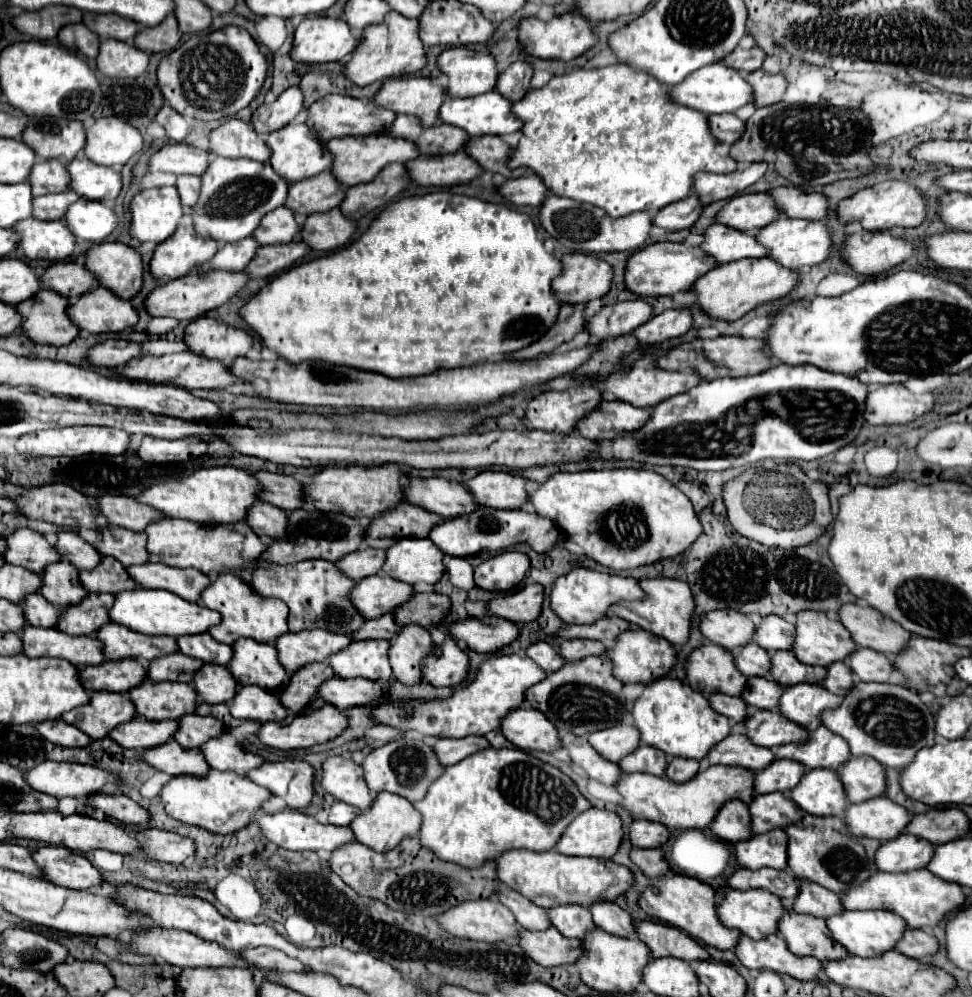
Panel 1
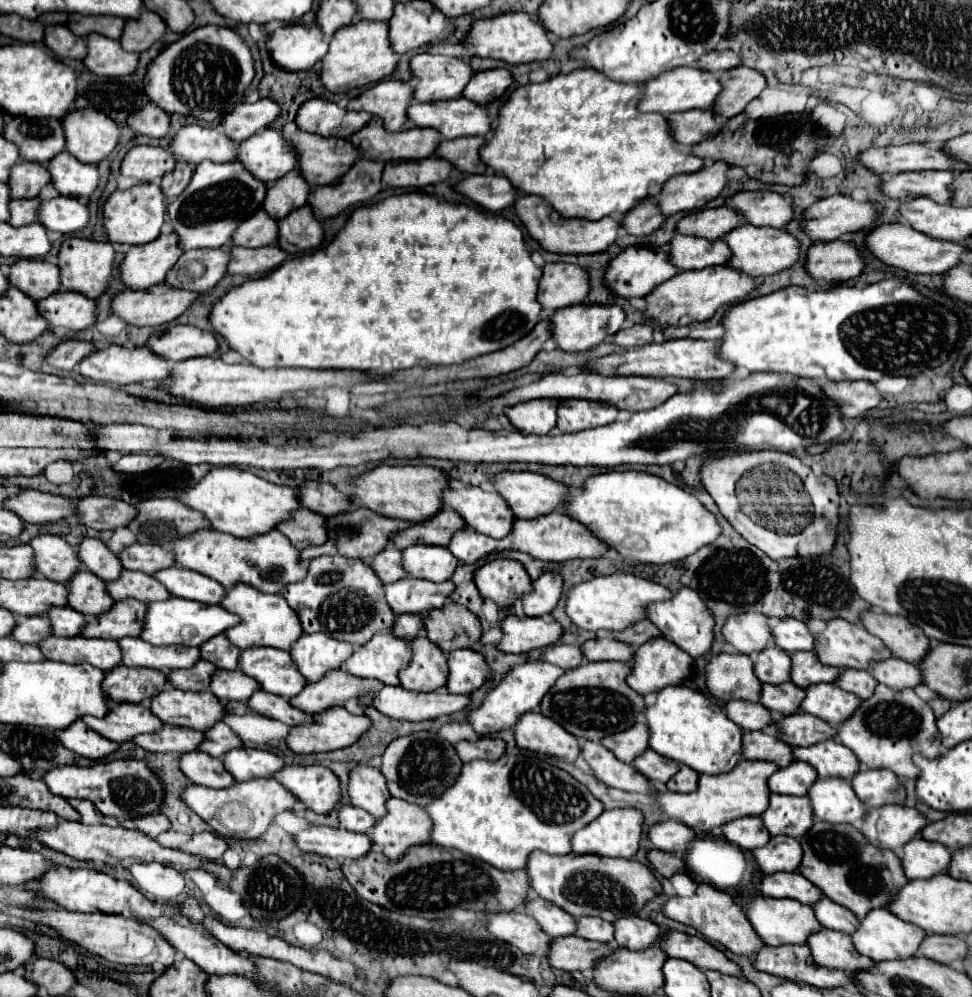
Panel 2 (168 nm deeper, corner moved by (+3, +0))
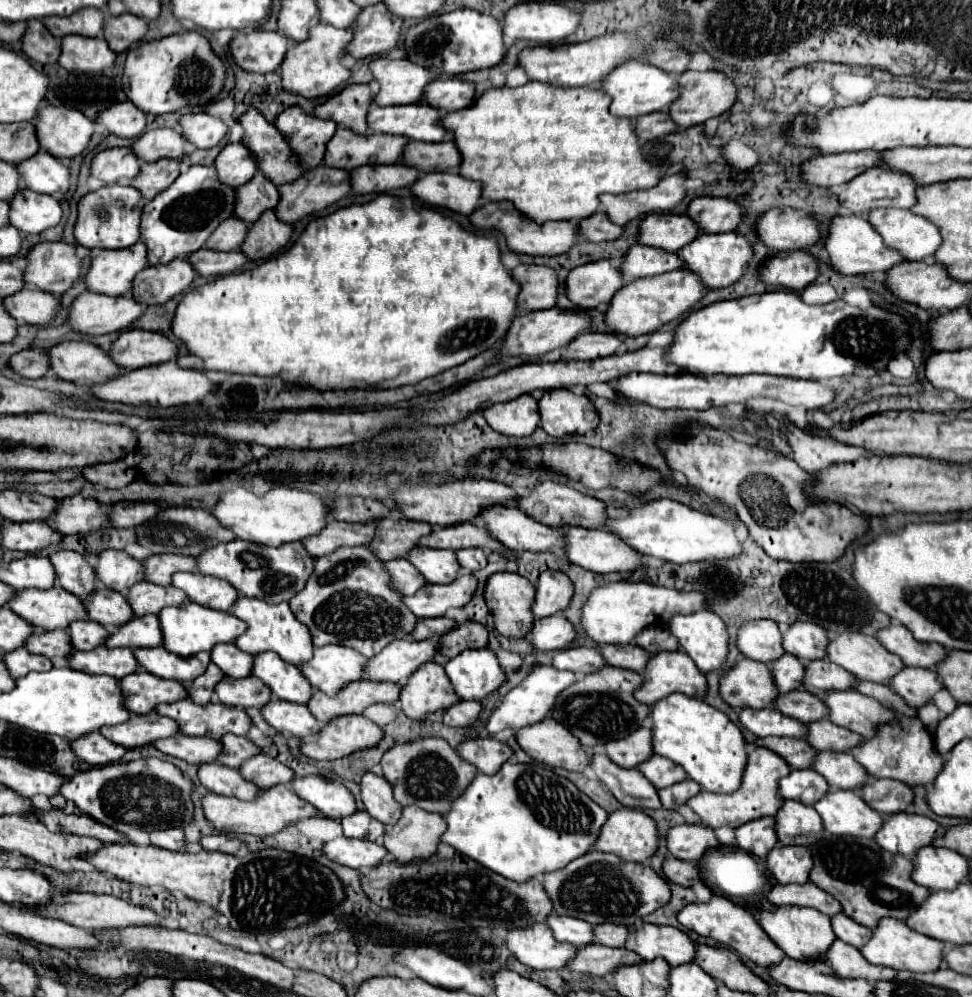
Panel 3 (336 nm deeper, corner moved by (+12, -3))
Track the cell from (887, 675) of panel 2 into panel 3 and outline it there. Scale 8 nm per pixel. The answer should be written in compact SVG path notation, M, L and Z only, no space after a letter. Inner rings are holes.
M904 667L890 679L890 689L900 695L908 707L922 707L936 691L942 689L934 669L914 669Z

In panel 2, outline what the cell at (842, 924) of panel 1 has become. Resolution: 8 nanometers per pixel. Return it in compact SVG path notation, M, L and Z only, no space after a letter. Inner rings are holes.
M879 908L879 910L871 910L861 920L861 926L857 928L857 932L851 938L853 938L853 946L857 948L859 954L869 956L875 962L883 962L883 960L901 960L907 956L915 956L919 950L919 944L923 942L925 936L927 934L923 930L919 930L915 924L907 924L901 918L897 918L895 914L887 912L885 908Z

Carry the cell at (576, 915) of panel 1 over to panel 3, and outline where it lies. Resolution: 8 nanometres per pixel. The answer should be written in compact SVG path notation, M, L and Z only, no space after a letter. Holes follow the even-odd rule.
M610 923L594 925L592 931L594 931L596 943L606 945L606 947L622 947L624 941L626 941L626 935L628 935L628 929L626 929L626 927L610 925Z

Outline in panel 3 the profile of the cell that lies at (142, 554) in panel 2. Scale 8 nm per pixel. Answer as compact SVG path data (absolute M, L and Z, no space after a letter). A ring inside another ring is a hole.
M152 555L142 561L144 581L154 585L170 585L170 577L176 571L194 571L194 557L186 555Z

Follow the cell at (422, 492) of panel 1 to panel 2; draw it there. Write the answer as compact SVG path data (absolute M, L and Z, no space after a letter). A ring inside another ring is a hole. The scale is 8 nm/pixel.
M455 484L443 492L443 502L445 506L457 510L467 520L469 528L473 528L479 534L487 534L491 538L507 536L511 532L511 524L515 522L515 514L511 512L511 508L507 508L507 502L499 494L483 492L477 486L461 486L461 484L457 486Z

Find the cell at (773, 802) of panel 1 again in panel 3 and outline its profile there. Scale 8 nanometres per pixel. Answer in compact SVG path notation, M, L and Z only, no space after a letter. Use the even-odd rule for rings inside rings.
M784 799L776 813L776 835L782 845L810 845L822 839L822 819L814 807Z

